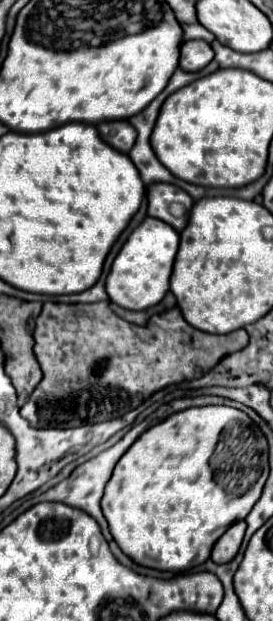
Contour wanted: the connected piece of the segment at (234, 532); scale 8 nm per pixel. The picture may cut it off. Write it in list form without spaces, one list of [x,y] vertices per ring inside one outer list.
[[[239,520],[239,522],[235,522],[233,526],[229,526],[229,530],[227,530],[227,532],[217,540],[217,544],[213,546],[211,560],[213,560],[213,562],[229,562],[229,560],[233,560],[233,556],[237,554],[239,546],[241,546],[241,542],[243,542],[245,530],[247,530],[245,520]]]

